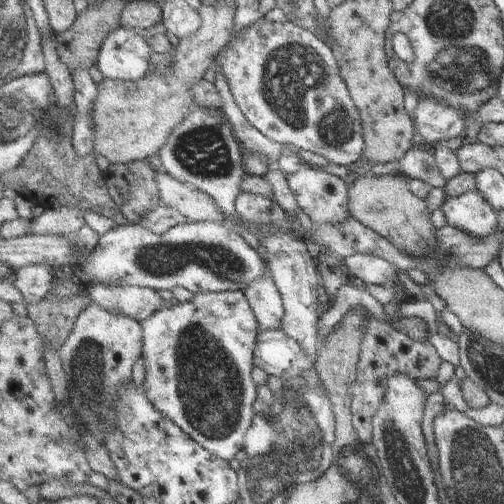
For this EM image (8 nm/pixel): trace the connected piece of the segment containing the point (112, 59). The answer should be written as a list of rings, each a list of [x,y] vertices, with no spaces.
[[[115,27],[104,40],[96,68],[105,79],[139,81],[151,73],[151,46],[130,27]]]

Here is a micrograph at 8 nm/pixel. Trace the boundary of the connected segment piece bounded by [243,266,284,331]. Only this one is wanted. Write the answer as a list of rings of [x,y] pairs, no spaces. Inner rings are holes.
[[[267,266],[264,275],[253,281],[244,291],[252,306],[261,330],[280,329],[284,316],[284,303],[277,282]]]

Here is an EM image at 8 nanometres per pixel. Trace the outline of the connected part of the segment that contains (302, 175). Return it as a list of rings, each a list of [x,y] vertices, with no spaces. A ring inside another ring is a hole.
[[[310,166],[306,170],[298,170],[286,176],[290,190],[294,193],[296,202],[314,223],[319,225],[343,223],[353,218],[348,206],[349,186],[345,185],[342,176],[328,173],[321,168]]]

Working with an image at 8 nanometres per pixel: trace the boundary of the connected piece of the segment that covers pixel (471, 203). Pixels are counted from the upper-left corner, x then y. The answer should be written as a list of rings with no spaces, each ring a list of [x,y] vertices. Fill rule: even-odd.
[[[478,189],[457,197],[447,197],[440,210],[443,211],[448,225],[464,229],[475,237],[484,239],[499,227],[498,211]]]

